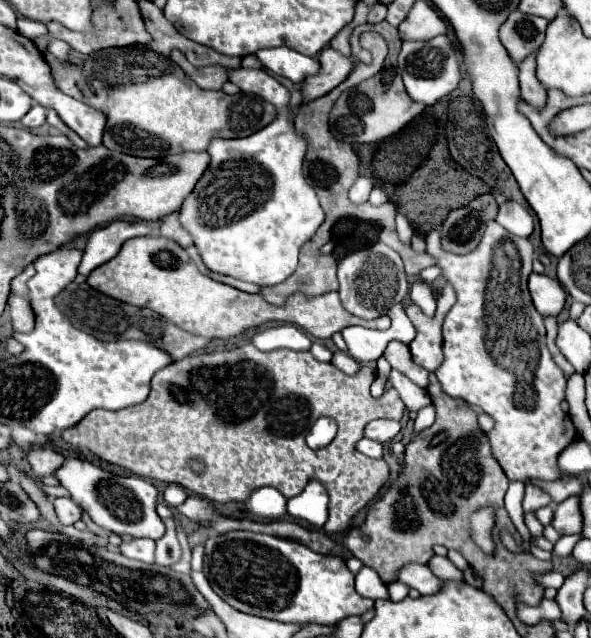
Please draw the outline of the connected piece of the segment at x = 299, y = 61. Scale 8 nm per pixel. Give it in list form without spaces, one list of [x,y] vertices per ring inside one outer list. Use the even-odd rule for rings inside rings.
[[[276,47],[276,49],[264,49],[256,53],[258,59],[264,63],[266,69],[274,71],[276,75],[288,77],[292,83],[300,83],[310,75],[316,75],[320,71],[320,61],[308,55],[302,55],[288,47]]]

